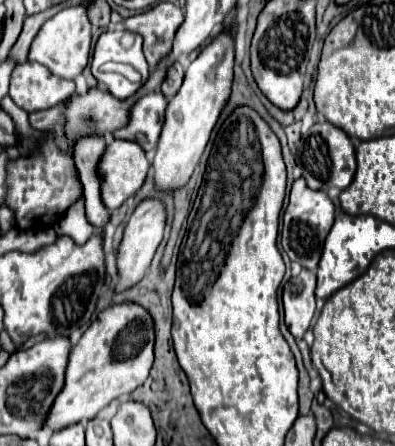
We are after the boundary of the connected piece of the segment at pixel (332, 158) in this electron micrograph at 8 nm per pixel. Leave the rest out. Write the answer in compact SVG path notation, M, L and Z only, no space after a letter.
M331 122L313 124L309 128L309 132L299 140L297 156L303 164L303 178L305 178L307 186L313 190L329 190L331 186L345 190L355 178L355 170L357 170L355 148L353 148L349 136L341 128L333 126Z

